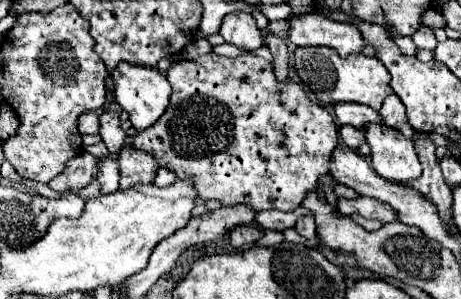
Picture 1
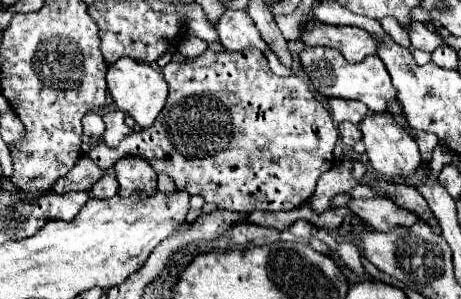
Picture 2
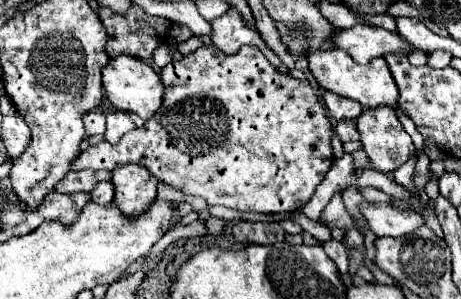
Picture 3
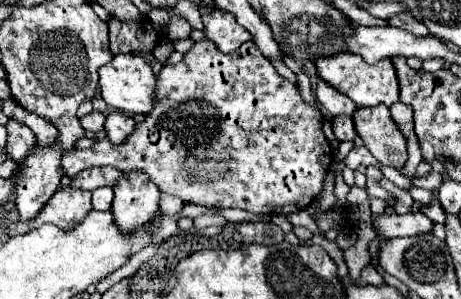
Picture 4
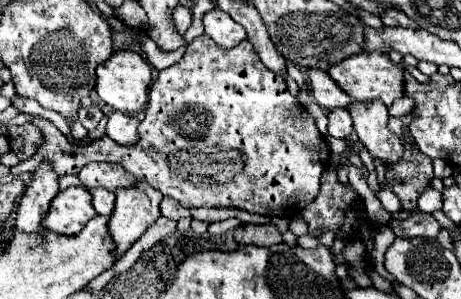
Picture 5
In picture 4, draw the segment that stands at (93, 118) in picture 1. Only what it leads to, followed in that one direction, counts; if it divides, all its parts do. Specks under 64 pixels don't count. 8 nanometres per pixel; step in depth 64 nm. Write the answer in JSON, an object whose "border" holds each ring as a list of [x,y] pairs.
{"border":[[[90,112],[90,114],[86,114],[86,116],[80,118],[84,130],[93,133],[97,133],[104,128],[105,120],[106,116],[102,112]]]}

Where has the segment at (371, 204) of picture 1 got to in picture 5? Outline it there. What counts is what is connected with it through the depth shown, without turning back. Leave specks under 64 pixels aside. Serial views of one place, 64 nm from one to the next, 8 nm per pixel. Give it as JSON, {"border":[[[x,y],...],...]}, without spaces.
{"border":[[[416,212],[410,214],[406,220],[398,220],[394,218],[390,222],[392,230],[396,236],[424,236],[424,238],[438,238],[442,226],[438,224],[438,220],[432,214],[424,214],[424,212]]]}

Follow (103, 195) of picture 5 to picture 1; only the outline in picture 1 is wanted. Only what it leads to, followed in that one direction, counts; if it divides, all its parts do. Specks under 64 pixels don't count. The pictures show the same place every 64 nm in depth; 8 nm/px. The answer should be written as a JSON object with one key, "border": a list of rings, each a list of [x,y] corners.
{"border":[[[106,160],[106,162],[100,162],[100,176],[96,178],[98,184],[100,184],[100,192],[102,194],[112,194],[114,190],[118,190],[118,164],[116,160]]]}

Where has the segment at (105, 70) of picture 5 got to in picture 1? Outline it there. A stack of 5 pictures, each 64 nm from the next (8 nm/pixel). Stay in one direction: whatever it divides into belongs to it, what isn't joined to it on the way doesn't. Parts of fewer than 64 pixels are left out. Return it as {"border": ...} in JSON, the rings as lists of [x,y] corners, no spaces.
{"border":[[[120,62],[110,78],[114,82],[114,98],[120,104],[120,108],[128,112],[130,122],[136,126],[136,130],[150,128],[164,114],[170,98],[170,84],[166,76],[160,74],[156,68]]]}

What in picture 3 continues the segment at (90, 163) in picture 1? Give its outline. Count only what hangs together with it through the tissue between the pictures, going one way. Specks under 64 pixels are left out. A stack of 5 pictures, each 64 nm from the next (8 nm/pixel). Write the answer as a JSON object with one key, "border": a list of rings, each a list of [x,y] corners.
{"border":[[[84,170],[84,172],[68,172],[60,184],[56,184],[58,192],[92,192],[96,184],[110,182],[110,170]]]}

